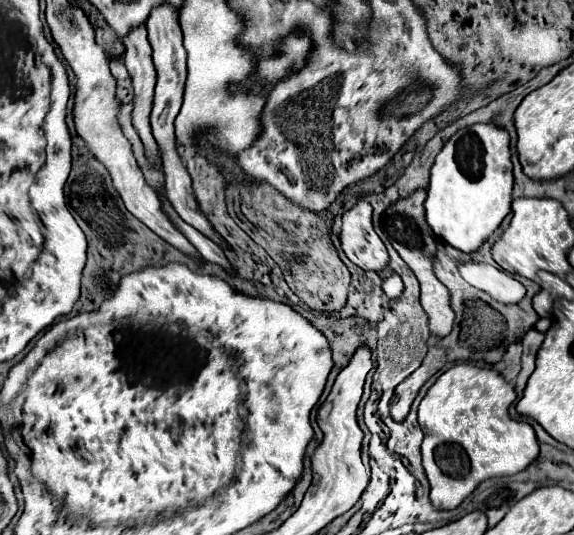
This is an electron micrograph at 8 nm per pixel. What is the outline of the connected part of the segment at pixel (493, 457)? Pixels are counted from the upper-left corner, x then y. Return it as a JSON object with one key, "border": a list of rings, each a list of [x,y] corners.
{"border":[[[469,363],[453,365],[431,385],[419,405],[419,425],[425,433],[421,453],[423,467],[431,483],[431,501],[435,509],[455,509],[481,481],[515,475],[539,455],[539,443],[533,427],[509,417],[507,409],[515,397],[515,385],[505,381],[501,373],[493,369],[479,369]]]}

